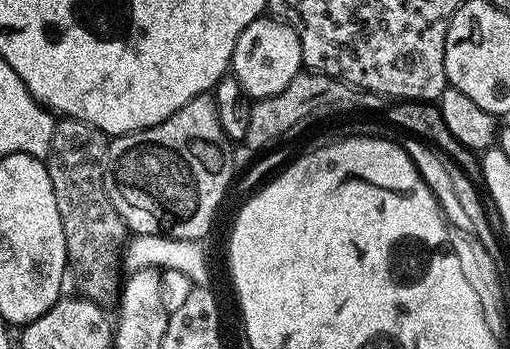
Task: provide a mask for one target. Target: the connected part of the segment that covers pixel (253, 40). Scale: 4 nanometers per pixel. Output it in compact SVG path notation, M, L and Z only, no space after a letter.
M262 17L254 20L239 35L232 51L230 72L240 92L256 101L280 94L302 67L301 46L293 27L275 17Z

